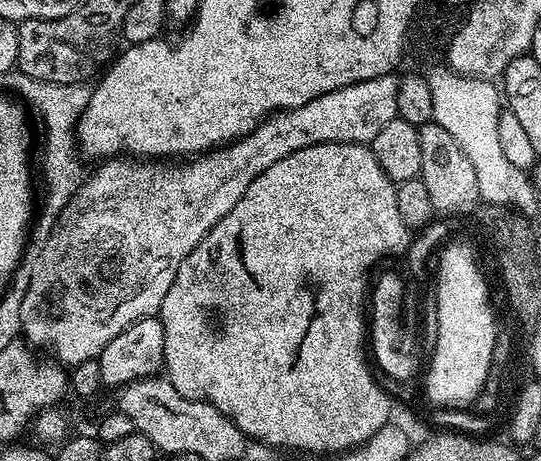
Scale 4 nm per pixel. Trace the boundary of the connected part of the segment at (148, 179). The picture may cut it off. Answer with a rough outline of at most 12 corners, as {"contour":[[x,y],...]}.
{"contour":[[394,73],[185,161],[111,157],[20,305],[62,365],[157,316],[184,257],[276,161],[368,145]]}

